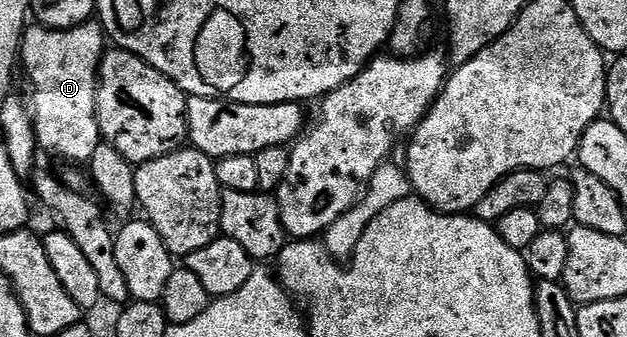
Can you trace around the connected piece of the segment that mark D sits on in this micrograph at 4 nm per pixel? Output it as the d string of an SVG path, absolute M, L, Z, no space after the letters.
M92 19L72 29L47 29L38 23L28 24L23 31L21 42L21 69L27 72L31 84L29 108L35 123L35 140L45 154L56 153L67 161L89 163L93 151L101 144L99 124L97 123L97 91L99 90L99 65L105 52L105 34L102 24Z

